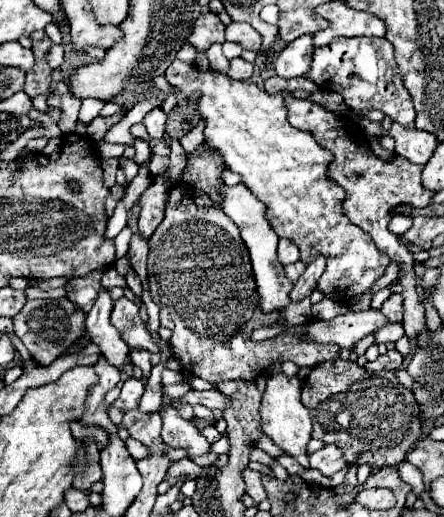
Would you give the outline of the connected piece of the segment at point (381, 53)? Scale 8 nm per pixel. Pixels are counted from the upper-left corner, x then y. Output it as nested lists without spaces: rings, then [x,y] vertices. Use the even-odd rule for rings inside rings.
[[[337,37],[329,45],[315,49],[313,51],[313,63],[311,71],[307,75],[313,83],[317,83],[319,89],[323,91],[337,91],[343,95],[345,105],[351,107],[353,111],[365,111],[365,109],[379,109],[393,121],[401,123],[403,127],[415,127],[415,107],[409,91],[401,83],[401,75],[397,71],[395,63],[395,47],[387,39],[379,37]]]

